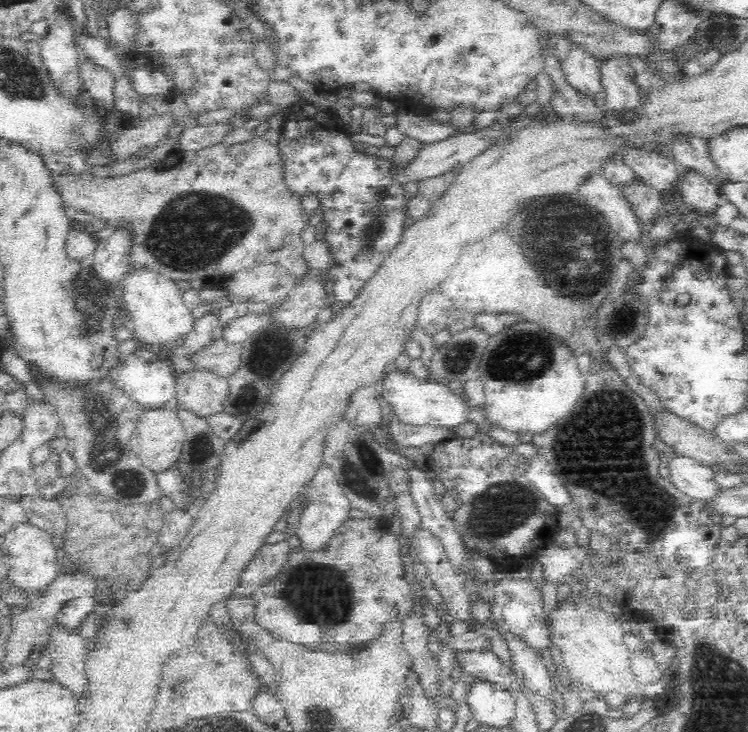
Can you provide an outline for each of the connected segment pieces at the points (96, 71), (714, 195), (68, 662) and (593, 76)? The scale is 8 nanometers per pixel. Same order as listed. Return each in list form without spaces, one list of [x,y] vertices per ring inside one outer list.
[[[85,52],[81,53],[77,65],[78,76],[86,86],[87,93],[94,99],[98,99],[100,107],[115,112],[113,94],[117,85],[113,82],[109,71],[94,63]]]
[[[681,169],[679,187],[686,205],[700,213],[713,213],[719,194],[699,172]]]
[[[61,627],[54,628],[46,648],[51,656],[52,679],[66,686],[78,700],[90,696],[90,681],[86,673],[88,649],[80,635],[68,633]]]
[[[572,43],[562,68],[568,84],[590,98],[603,90],[598,58],[580,43]]]

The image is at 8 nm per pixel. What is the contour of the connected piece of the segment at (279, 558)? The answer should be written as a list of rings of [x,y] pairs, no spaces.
[[[287,540],[262,544],[255,552],[249,565],[241,572],[240,580],[252,588],[260,588],[272,582],[282,570],[289,554]]]

